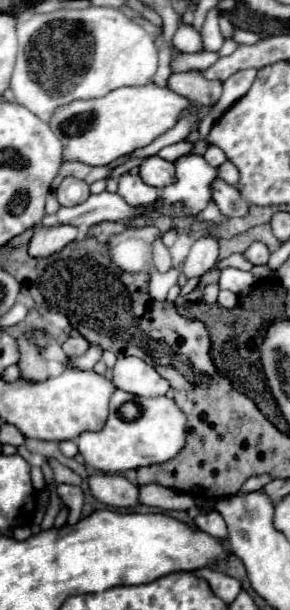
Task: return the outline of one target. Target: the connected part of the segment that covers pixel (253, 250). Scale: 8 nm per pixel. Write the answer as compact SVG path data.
M251 243L251 245L245 249L243 257L245 257L247 261L251 261L253 265L263 265L263 263L269 261L269 249L267 249L263 243Z

